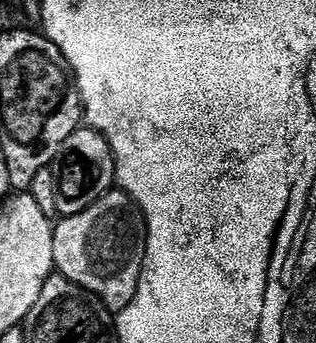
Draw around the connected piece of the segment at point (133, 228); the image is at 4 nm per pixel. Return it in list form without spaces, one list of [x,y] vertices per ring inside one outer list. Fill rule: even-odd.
[[[111,190],[105,192],[88,210],[75,216],[61,217],[54,224],[54,241],[52,242],[55,269],[64,278],[76,282],[84,290],[88,290],[111,312],[117,314],[124,311],[132,302],[138,289],[140,274],[146,257],[146,215],[139,210],[138,203],[126,192]]]

